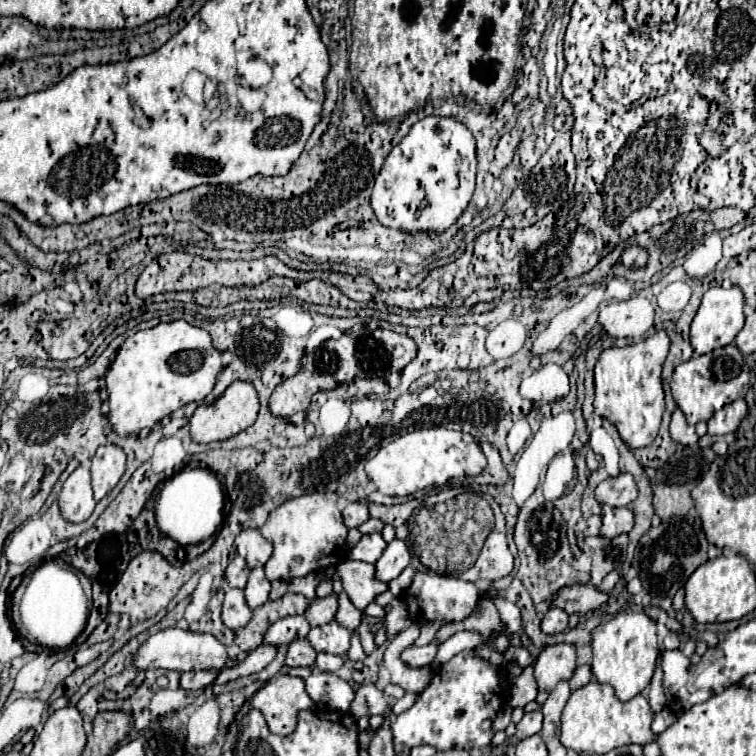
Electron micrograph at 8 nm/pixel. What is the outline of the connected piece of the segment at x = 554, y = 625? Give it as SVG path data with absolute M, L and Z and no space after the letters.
M551 608L543 620L541 620L541 630L545 634L559 634L567 628L567 622L569 622L569 616L565 610L559 610L559 608Z

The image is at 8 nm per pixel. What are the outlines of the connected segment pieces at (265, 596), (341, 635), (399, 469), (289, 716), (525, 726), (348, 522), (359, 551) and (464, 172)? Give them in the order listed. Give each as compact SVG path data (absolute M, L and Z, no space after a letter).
M253 568L249 574L249 582L245 586L245 600L247 600L249 608L255 610L255 608L263 606L269 600L269 590L271 590L271 584L265 578L263 568Z
M335 620L325 624L325 626L317 626L311 628L311 632L307 634L307 640L311 642L311 646L317 652L329 652L329 654L345 654L349 650L349 642L351 642L351 632L343 626L339 626Z
M427 428L409 432L383 446L377 456L367 462L365 472L381 494L409 496L429 486L443 486L451 478L477 476L485 470L485 466L487 460L471 434L447 428Z
M277 674L249 700L249 708L257 708L273 734L287 736L295 730L299 710L315 710L315 702L305 690L303 678Z
M539 710L535 712L529 712L521 718L521 722L517 724L517 730L515 730L515 738L517 740L523 740L523 738L529 738L533 734L537 734L541 730L541 722L543 722L543 714Z
M351 502L343 508L343 522L347 528L357 528L361 526L365 520L369 518L369 510L367 504L361 502Z
M365 534L365 536L351 548L349 558L375 564L375 562L381 558L385 546L387 546L387 542L381 538L381 534Z
M425 116L391 150L375 178L371 206L383 226L441 234L465 212L475 188L475 138L455 118Z

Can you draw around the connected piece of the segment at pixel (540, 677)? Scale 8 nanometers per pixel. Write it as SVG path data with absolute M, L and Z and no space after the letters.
M557 644L541 650L535 662L535 678L541 692L551 692L557 682L569 680L575 670L575 646Z

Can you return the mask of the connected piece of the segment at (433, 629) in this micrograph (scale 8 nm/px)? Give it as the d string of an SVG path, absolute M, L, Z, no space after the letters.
M435 620L435 622L423 622L423 630L421 630L419 638L417 638L413 644L415 644L415 646L429 644L429 642L435 638L435 634L437 634L439 626L443 626L443 624L445 624L445 622L439 622L439 620Z

